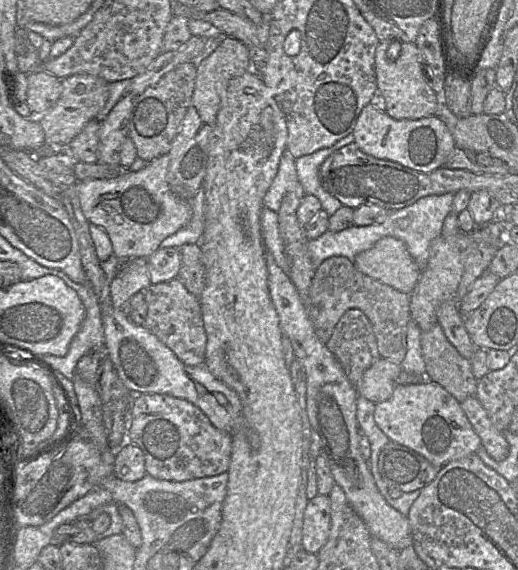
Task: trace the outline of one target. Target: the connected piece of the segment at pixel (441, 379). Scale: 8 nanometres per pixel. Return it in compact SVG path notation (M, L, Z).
M436 323L430 330L421 333L421 350L426 367L427 378L441 385L458 402L476 396L478 380L472 373L471 360L460 355L448 341L440 324Z

